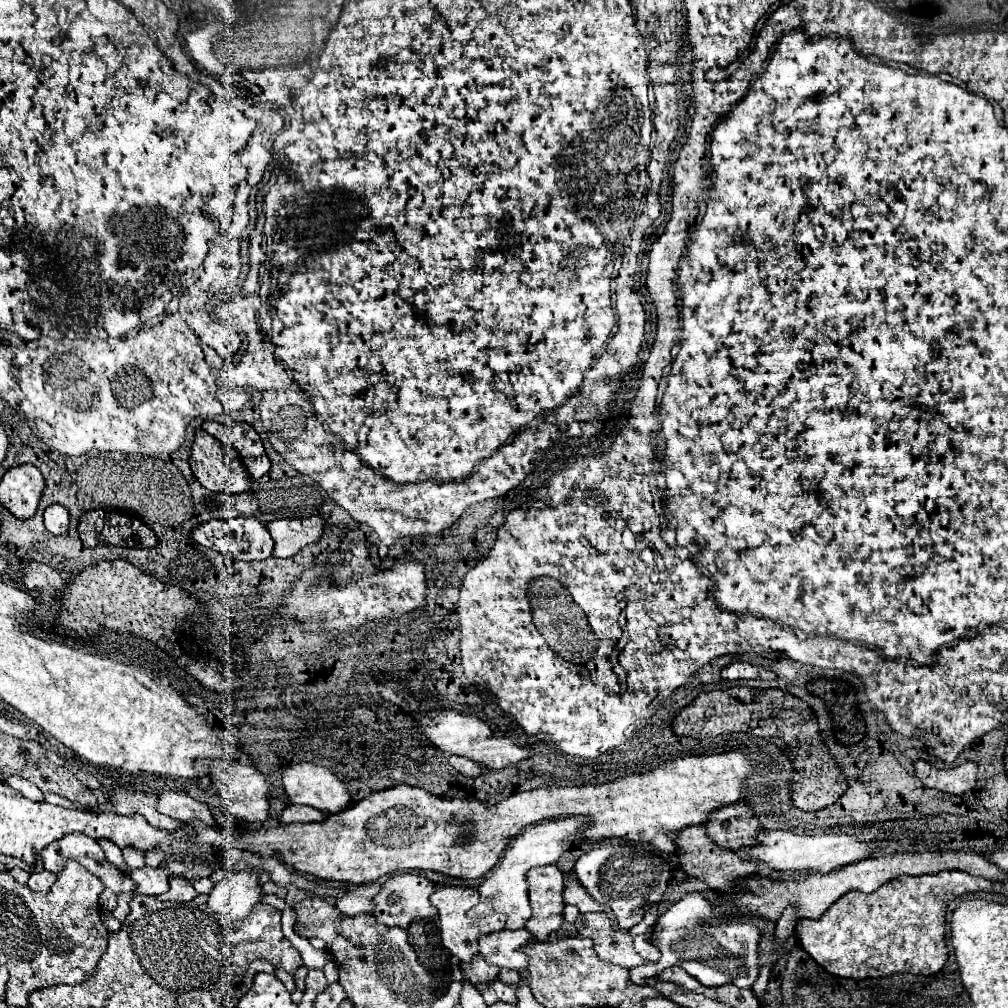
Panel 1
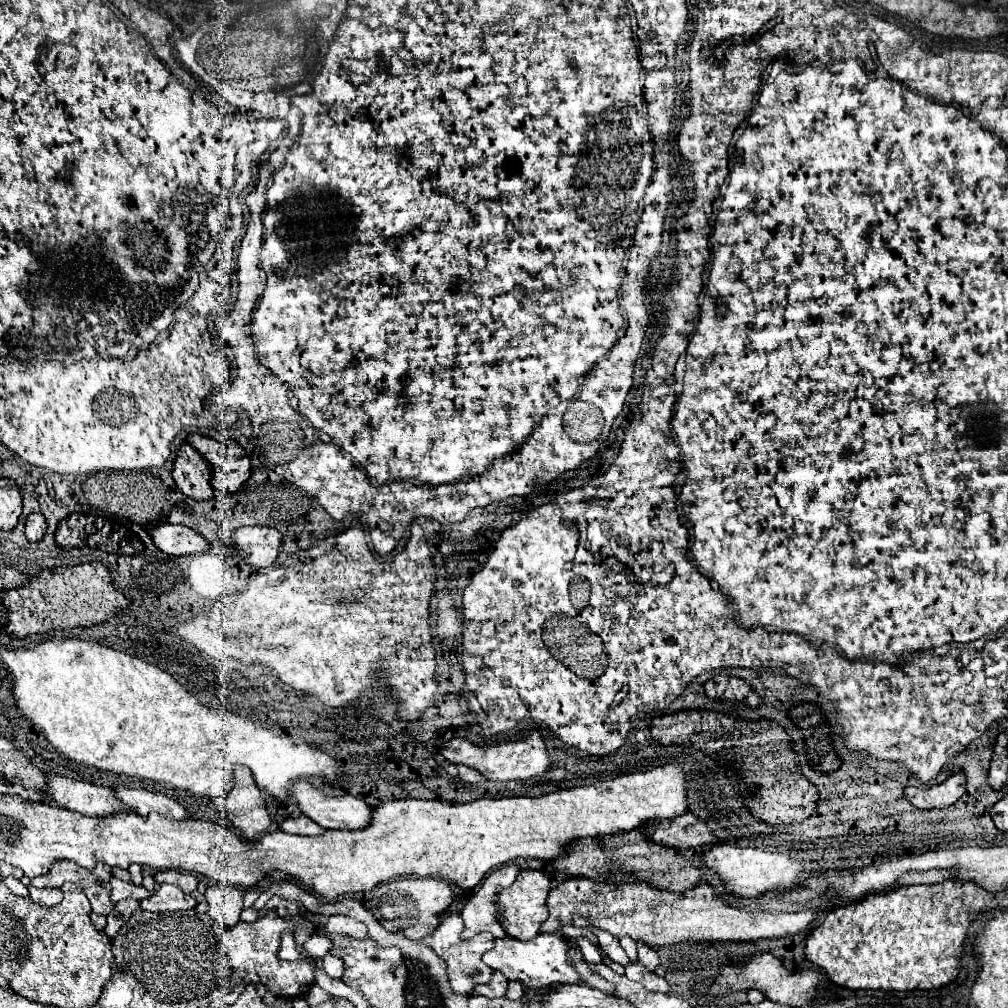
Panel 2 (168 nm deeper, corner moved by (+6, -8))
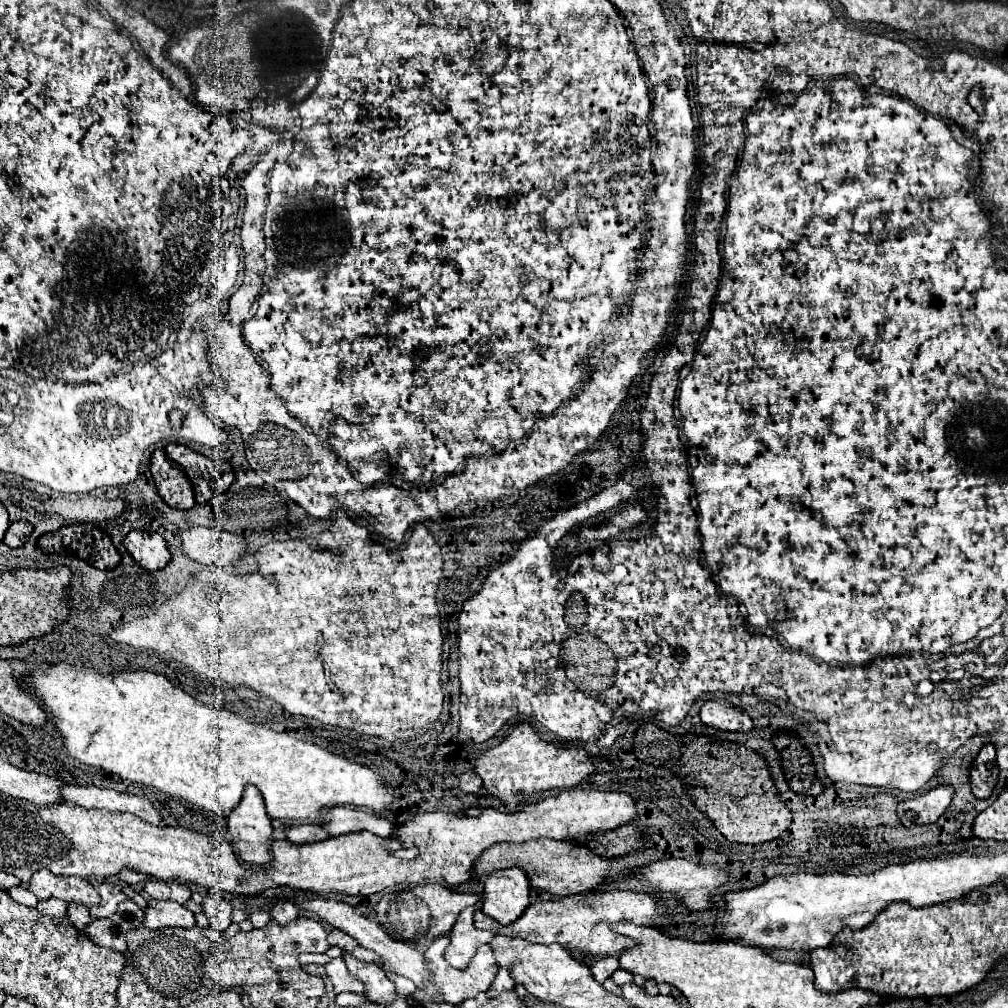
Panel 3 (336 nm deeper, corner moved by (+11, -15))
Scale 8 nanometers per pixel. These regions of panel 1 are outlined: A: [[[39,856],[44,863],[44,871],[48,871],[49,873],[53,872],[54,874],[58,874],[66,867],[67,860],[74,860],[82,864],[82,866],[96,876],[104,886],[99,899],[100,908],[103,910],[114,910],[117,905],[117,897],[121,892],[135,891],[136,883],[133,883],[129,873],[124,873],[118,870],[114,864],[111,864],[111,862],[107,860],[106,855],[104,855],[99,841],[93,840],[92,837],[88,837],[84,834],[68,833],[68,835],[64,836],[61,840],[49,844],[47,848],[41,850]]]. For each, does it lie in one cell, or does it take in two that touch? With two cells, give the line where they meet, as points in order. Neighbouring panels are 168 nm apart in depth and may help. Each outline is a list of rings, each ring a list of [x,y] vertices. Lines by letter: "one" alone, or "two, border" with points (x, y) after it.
A: one

